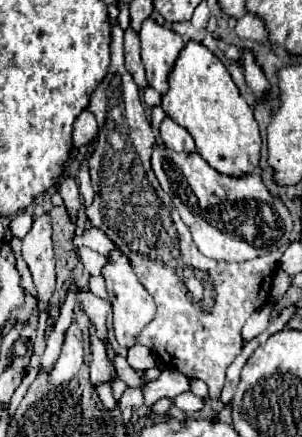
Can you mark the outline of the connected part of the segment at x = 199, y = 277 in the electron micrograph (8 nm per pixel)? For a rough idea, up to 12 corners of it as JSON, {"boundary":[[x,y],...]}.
{"boundary":[[111,22],[87,218],[157,304],[137,342],[219,400],[279,260],[197,250]]}

